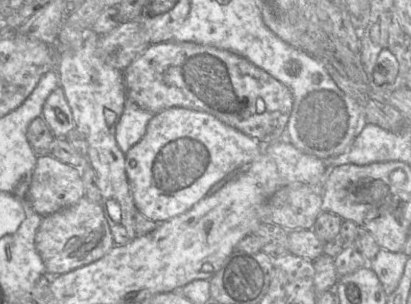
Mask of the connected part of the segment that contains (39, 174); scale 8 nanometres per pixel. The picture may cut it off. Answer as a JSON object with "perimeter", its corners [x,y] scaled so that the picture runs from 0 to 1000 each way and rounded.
{"perimeter":[[[124,507],[92,510],[68,622],[80,691],[119,707],[190,664],[204,648],[195,556],[161,539]]]}

